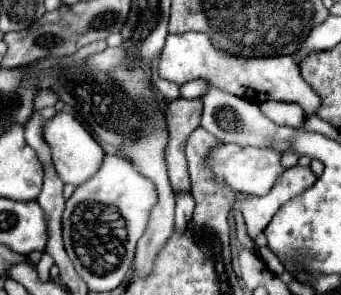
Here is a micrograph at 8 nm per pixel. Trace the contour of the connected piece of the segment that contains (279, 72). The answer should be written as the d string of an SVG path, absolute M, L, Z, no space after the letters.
M181 33L167 35L167 43L163 47L163 57L159 65L161 77L183 85L193 79L213 79L213 85L225 87L225 91L239 95L243 99L263 103L267 99L273 101L291 101L301 105L307 113L315 113L321 105L319 95L311 91L311 87L299 75L299 65L293 55L277 55L277 57L237 57L227 51L221 51L213 45L207 33Z

